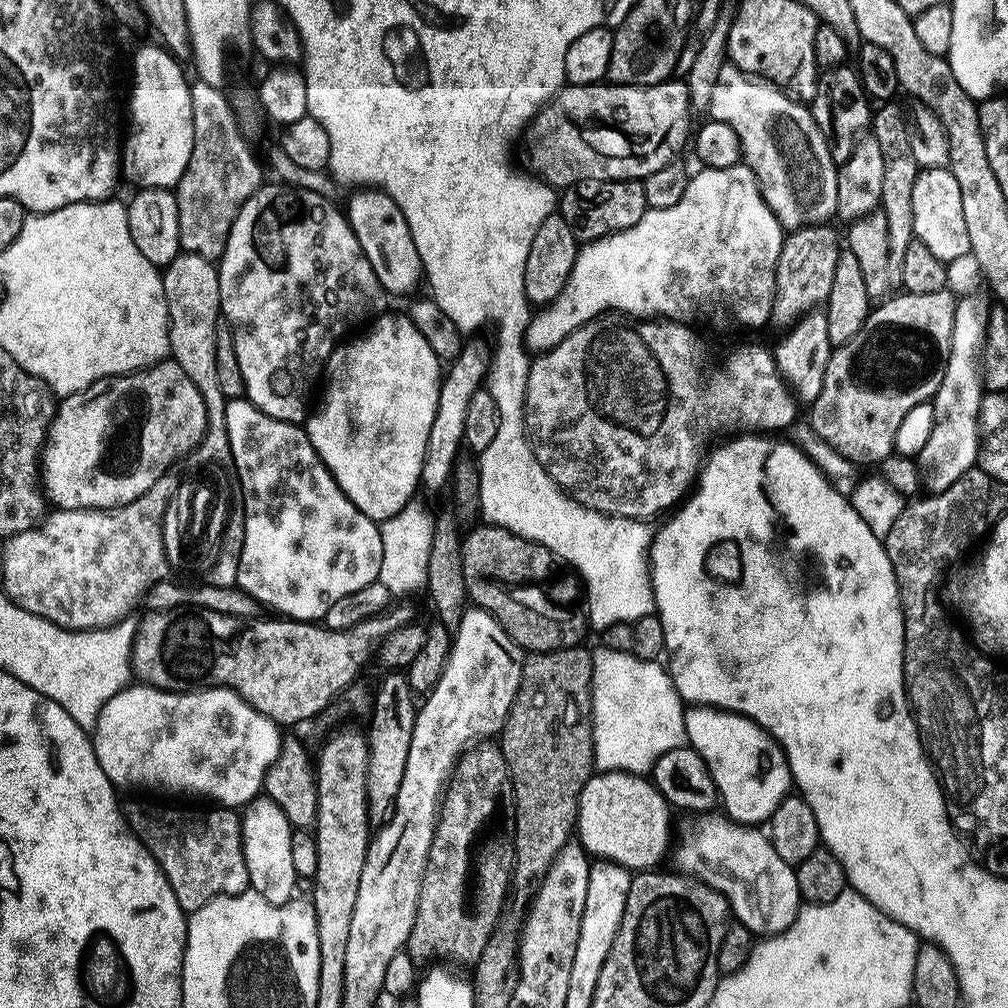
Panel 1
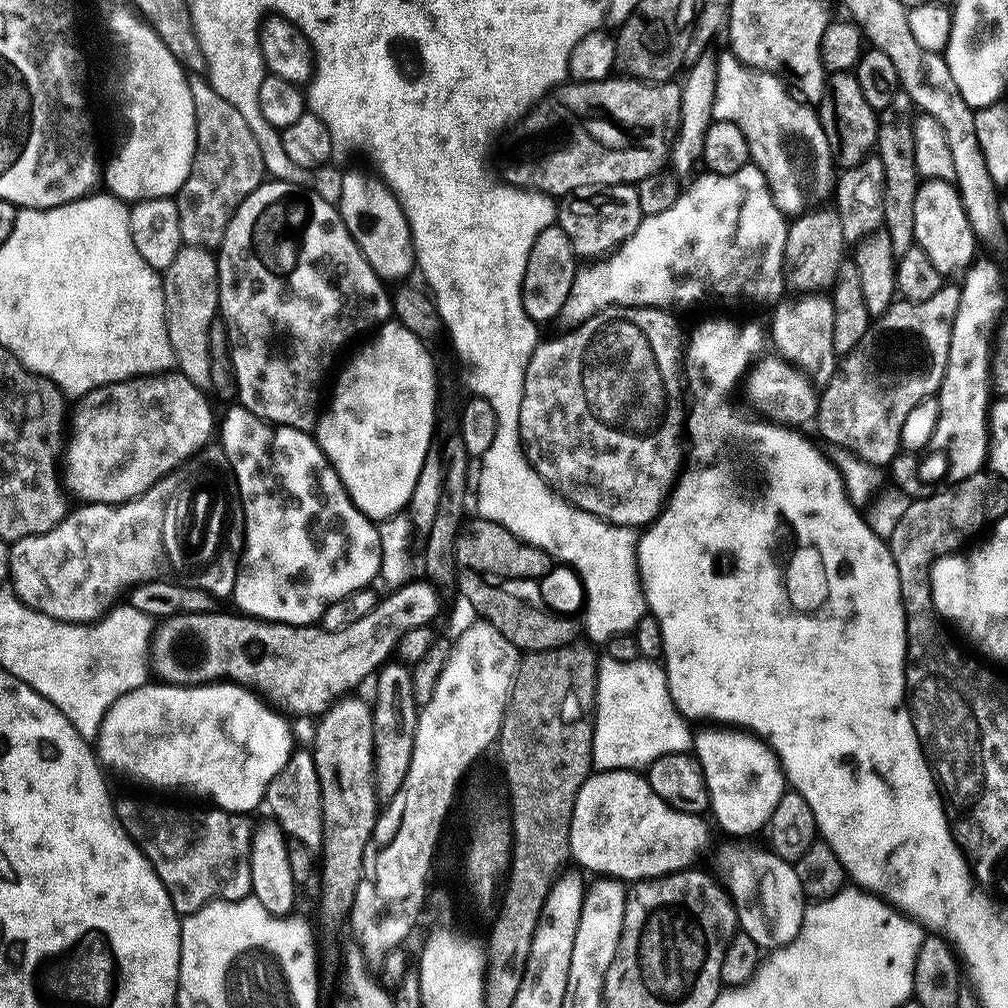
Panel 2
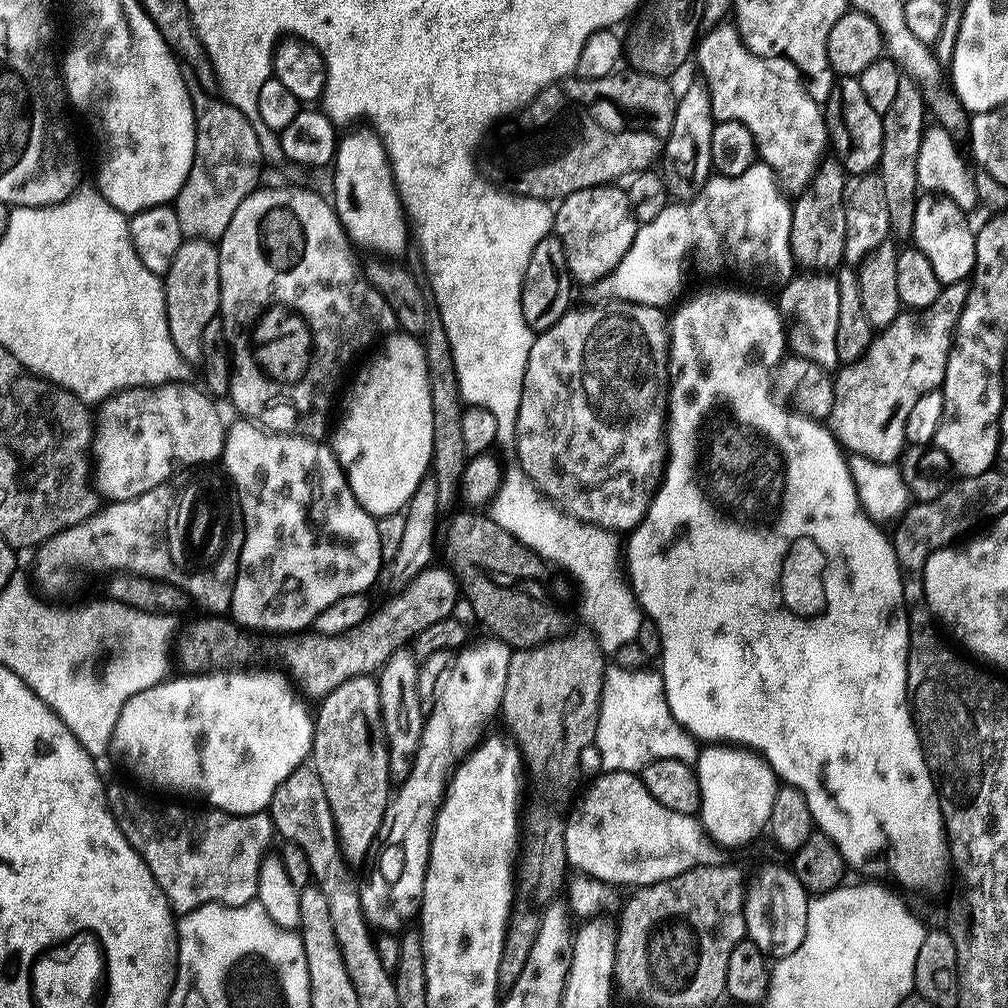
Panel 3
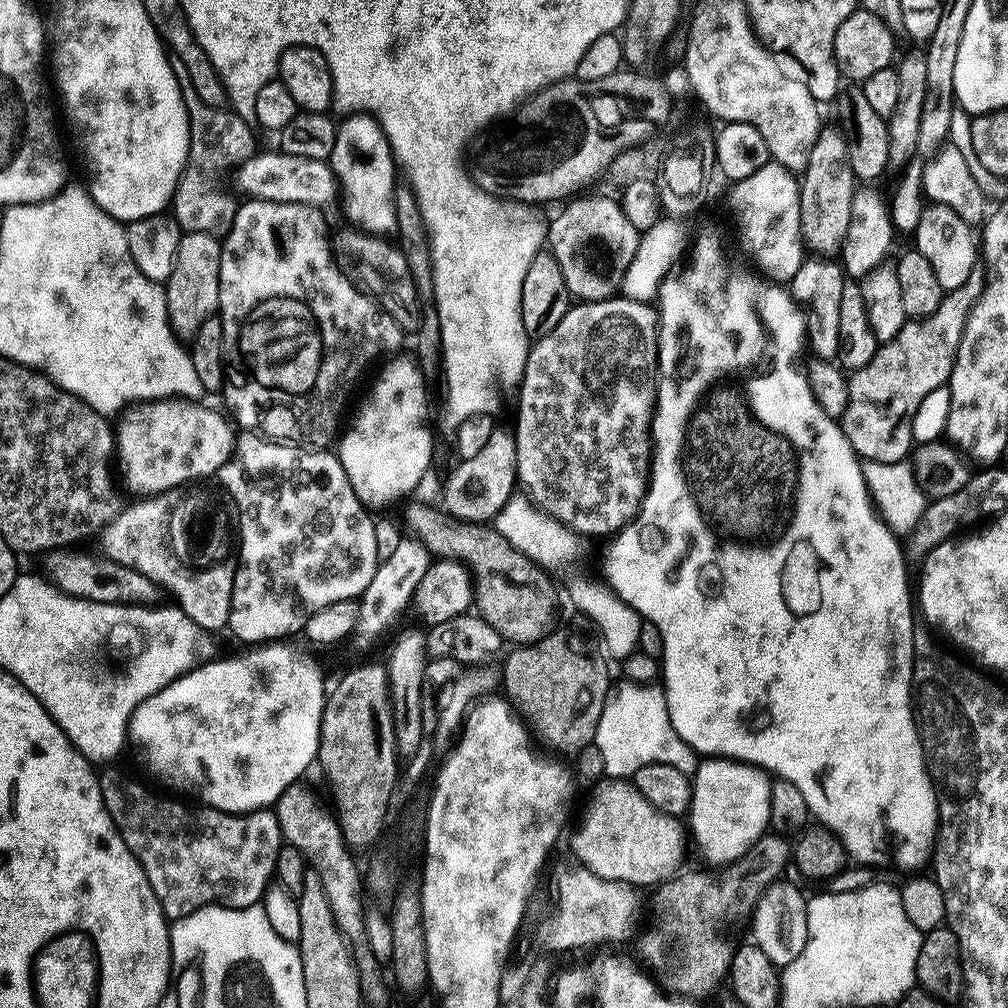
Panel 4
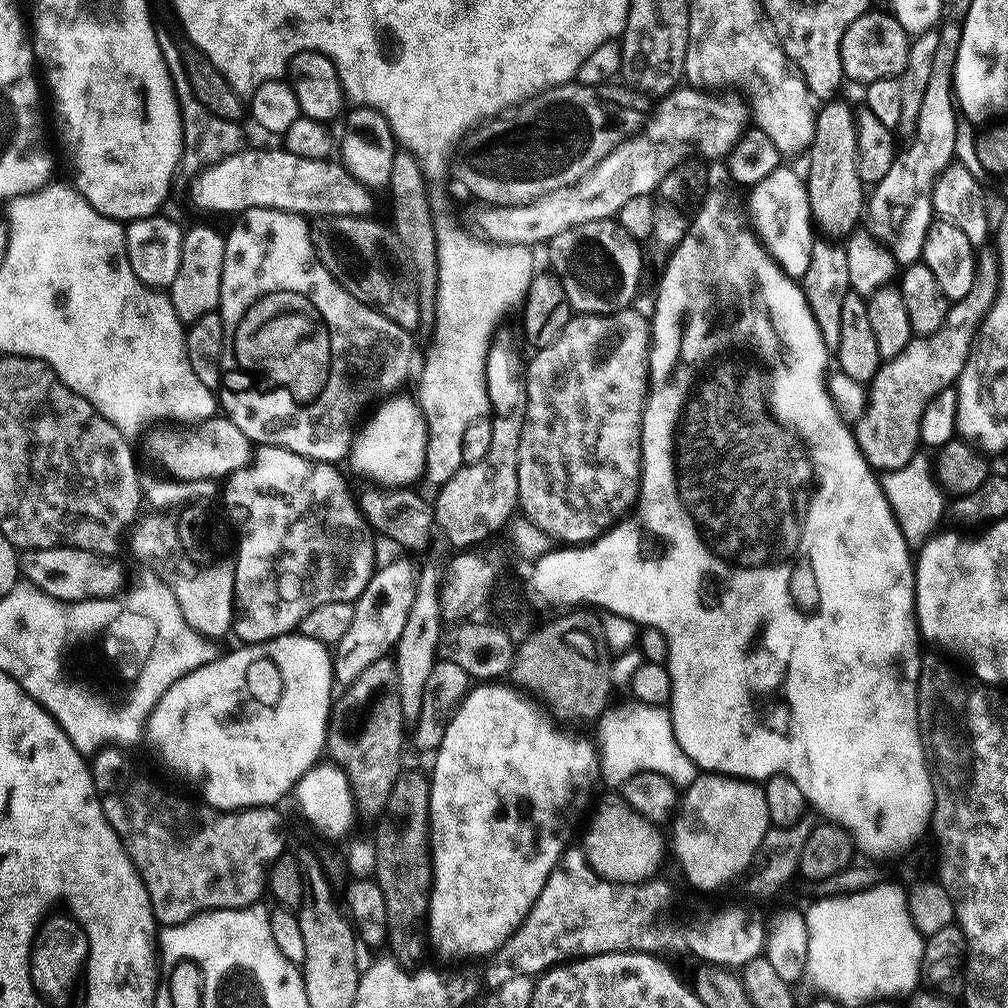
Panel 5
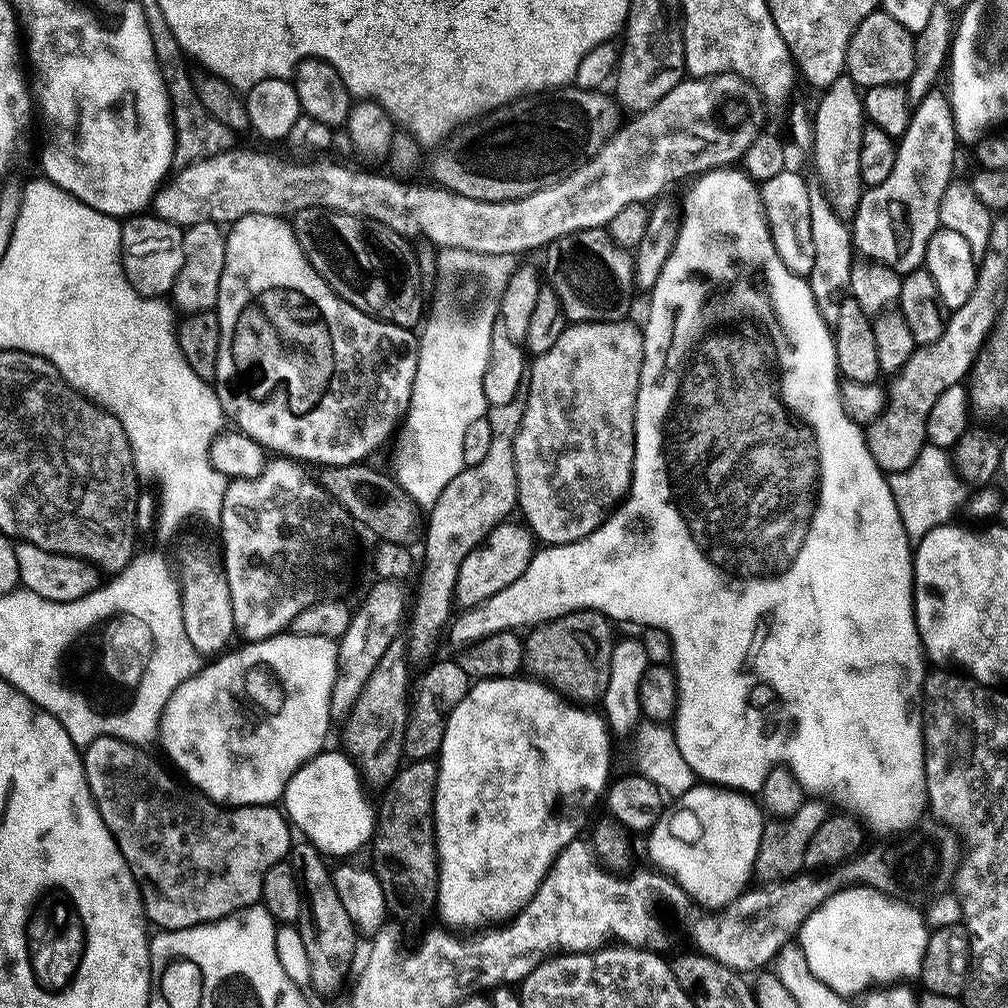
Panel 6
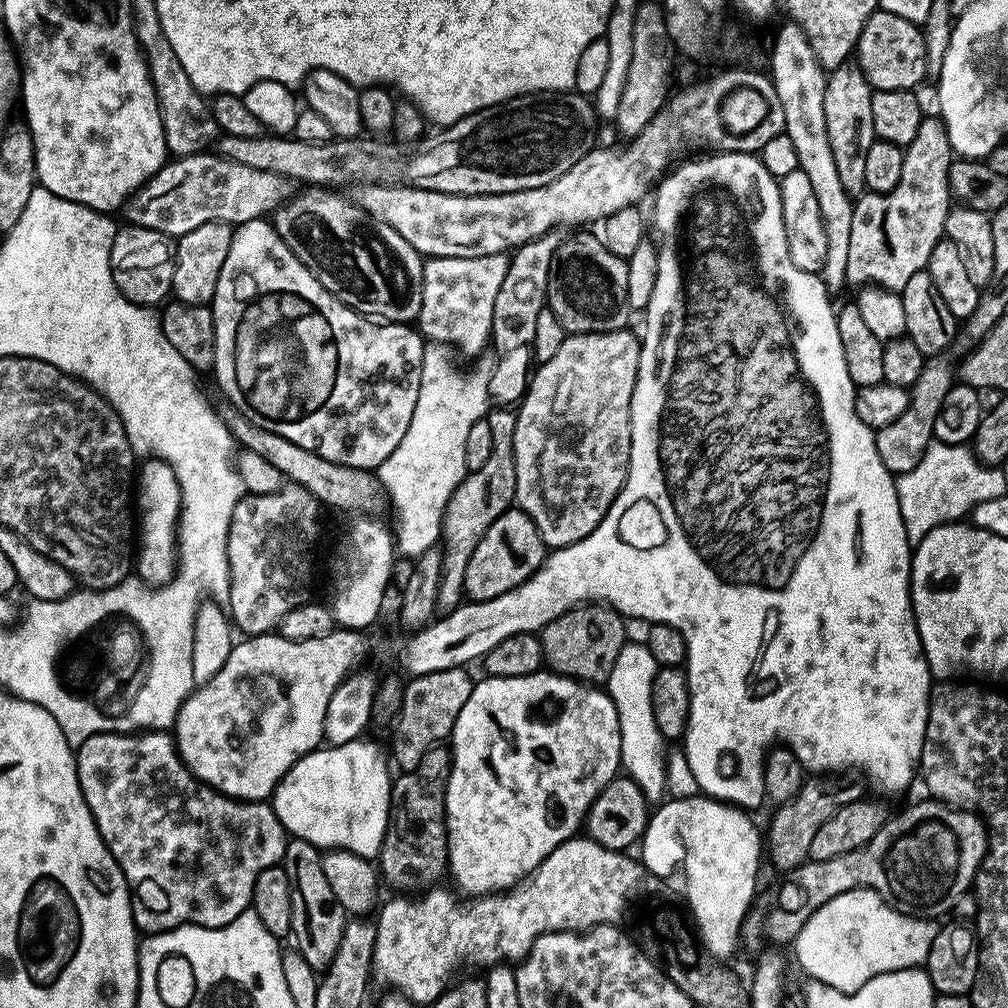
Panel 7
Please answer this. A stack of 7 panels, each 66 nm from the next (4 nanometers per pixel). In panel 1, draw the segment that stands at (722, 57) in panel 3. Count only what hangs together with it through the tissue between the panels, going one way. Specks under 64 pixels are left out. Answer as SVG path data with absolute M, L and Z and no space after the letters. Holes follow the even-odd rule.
M725 62L722 70L718 70L718 82L714 82L714 94L706 112L711 119L729 124L734 134L738 134L743 163L756 175L756 183L764 194L764 200L776 215L781 228L795 230L804 228L807 224L831 221L836 216L838 166L830 158L830 150L814 122L811 111L801 101L776 85L761 82L741 72L735 64Z

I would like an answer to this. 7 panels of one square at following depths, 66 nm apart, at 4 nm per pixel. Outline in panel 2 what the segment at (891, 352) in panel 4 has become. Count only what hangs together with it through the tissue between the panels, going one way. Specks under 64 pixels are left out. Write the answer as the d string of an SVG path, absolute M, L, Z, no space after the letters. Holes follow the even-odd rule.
M952 282L945 283L943 288L934 294L934 298L926 298L926 302L910 302L900 298L888 307L884 316L888 324L896 324L896 328L916 328L916 332L924 332L928 336L928 348L932 348L932 368L928 372L916 372L916 376L904 376L904 384L892 384L892 380L880 380L872 368L864 368L864 352L856 352L852 360L839 361L838 367L827 377L828 385L822 388L822 395L818 400L814 427L829 440L828 444L845 448L852 452L868 464L877 466L891 465L892 459L901 451L900 435L902 434L902 422L906 422L906 414L918 406L928 396L928 388L933 388L939 393L940 383L944 381L944 371L940 364L948 361L948 351L950 350L950 334L952 333L952 323L958 314L958 302L960 301L961 285Z

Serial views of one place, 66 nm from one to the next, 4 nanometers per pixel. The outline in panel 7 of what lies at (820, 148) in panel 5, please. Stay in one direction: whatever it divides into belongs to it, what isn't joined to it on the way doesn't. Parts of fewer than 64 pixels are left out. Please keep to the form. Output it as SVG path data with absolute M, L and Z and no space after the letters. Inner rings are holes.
M845 62L831 69L826 76L826 94L822 102L822 114L826 120L826 134L830 140L830 150L834 156L834 166L842 186L850 194L865 191L866 162L864 161L865 145L860 144L860 132L872 132L873 119L870 115L870 102L874 89L866 82L860 65Z

